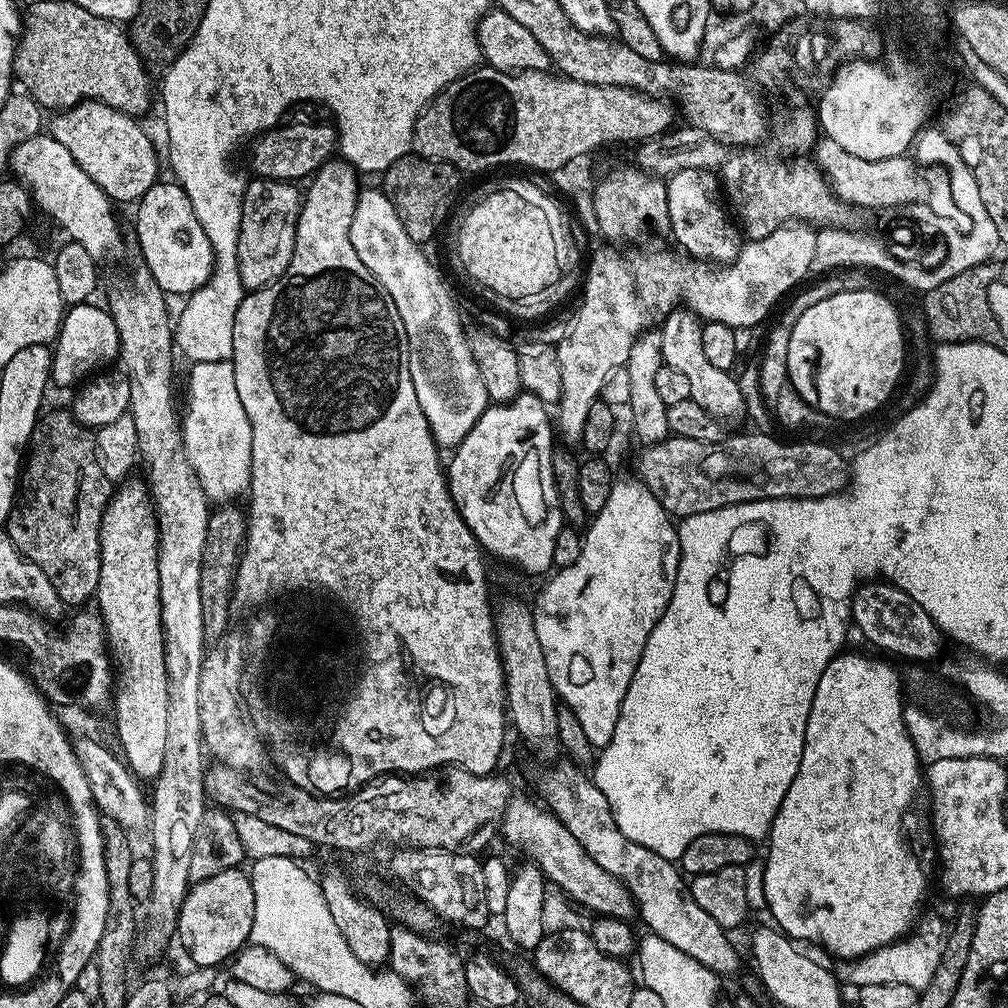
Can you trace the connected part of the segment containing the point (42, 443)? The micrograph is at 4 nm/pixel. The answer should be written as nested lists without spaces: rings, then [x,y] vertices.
[[[71,411],[52,412],[46,416],[30,432],[30,447],[22,468],[22,487],[18,492],[18,503],[8,517],[6,531],[16,543],[16,549],[52,579],[57,597],[60,595],[68,604],[80,604],[83,600],[91,601],[95,597],[100,581],[100,519],[108,507],[110,481],[100,469],[95,435],[79,424]]]

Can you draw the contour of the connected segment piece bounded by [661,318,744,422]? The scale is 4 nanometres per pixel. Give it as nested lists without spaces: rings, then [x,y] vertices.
[[[672,318],[665,319],[663,324],[663,363],[669,369],[684,373],[684,377],[690,382],[690,399],[696,404],[701,404],[711,416],[715,416],[721,422],[734,419],[744,408],[744,392],[740,389],[739,382],[731,376],[731,371],[714,366],[714,362],[706,358],[706,350],[702,346],[703,327],[696,323],[697,325],[692,324],[689,328],[679,328]]]

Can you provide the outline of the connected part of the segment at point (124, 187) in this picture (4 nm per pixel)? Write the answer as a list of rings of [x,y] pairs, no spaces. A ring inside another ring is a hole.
[[[93,105],[88,120],[75,120],[72,114],[64,114],[54,135],[74,158],[74,162],[113,202],[131,205],[138,202],[158,183],[160,160],[150,137],[144,133],[139,119],[127,113],[118,112],[104,105]]]

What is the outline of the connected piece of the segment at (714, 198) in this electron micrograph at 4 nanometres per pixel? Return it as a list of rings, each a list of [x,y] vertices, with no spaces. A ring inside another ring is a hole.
[[[684,169],[667,178],[669,200],[669,229],[689,257],[701,262],[715,262],[720,266],[733,263],[740,255],[742,232],[728,221],[724,208],[720,205],[722,184],[715,171],[704,169]]]

